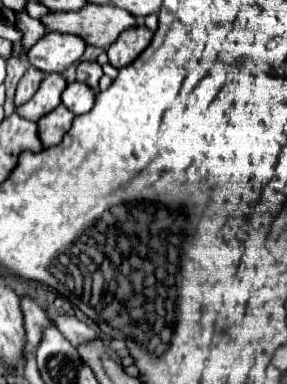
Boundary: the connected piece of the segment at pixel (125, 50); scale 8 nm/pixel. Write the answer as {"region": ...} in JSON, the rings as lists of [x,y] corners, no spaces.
{"region":[[[136,24],[124,30],[108,48],[110,64],[118,70],[128,66],[150,44],[150,40],[152,40],[152,30],[148,30],[144,24]]]}

